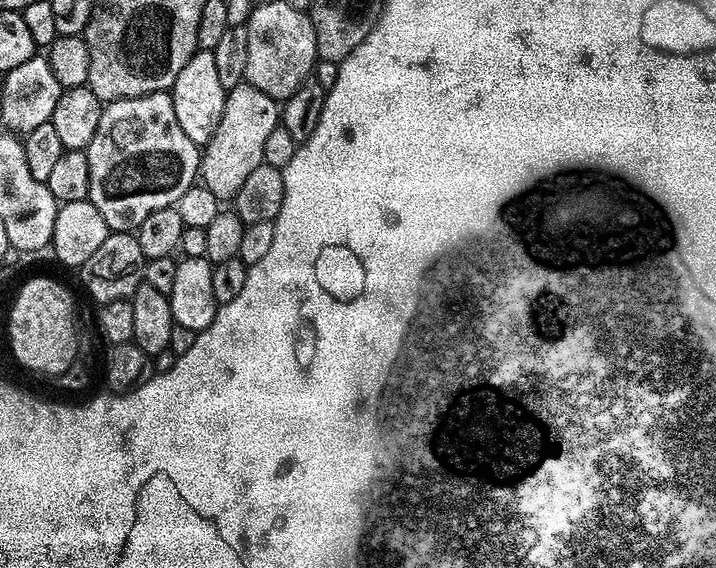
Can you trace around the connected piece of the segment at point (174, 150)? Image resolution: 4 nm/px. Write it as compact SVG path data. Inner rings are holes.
M171 91L151 92L138 98L107 101L102 110L102 118L98 118L98 130L94 134L91 142L88 143L86 151L88 161L90 162L90 190L88 191L87 200L94 206L98 206L98 214L102 214L102 218L106 218L106 226L108 227L109 233L131 233L148 215L154 214L154 210L162 210L163 208L175 206L178 198L182 198L182 194L186 194L186 190L190 190L190 186L197 183L198 173L200 171L200 157L202 155L198 145L190 142L190 138L186 138L186 130L182 130L182 126L178 122L178 117L174 115L174 102L172 101Z

